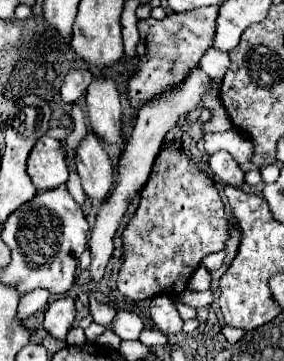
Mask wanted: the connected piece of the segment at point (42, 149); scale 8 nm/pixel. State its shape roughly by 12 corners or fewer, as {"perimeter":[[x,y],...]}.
{"perimeter":[[42,135],[28,155],[38,191],[68,181],[60,141]]}

